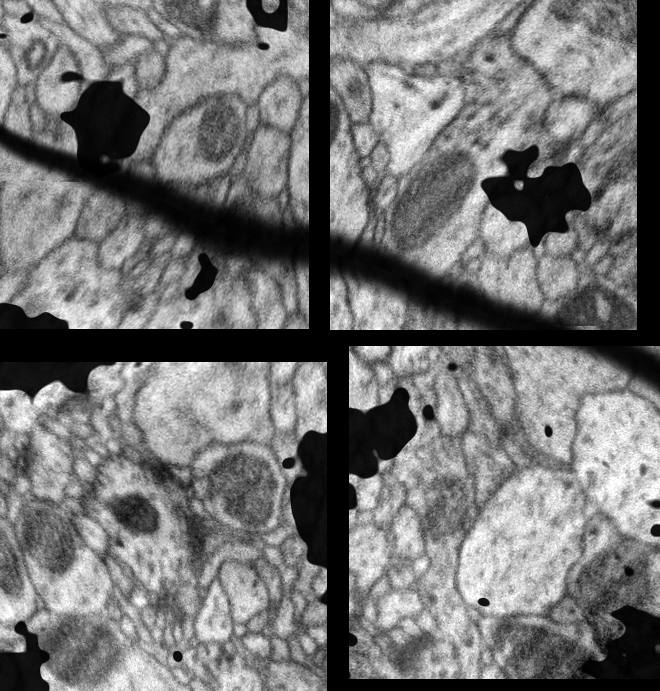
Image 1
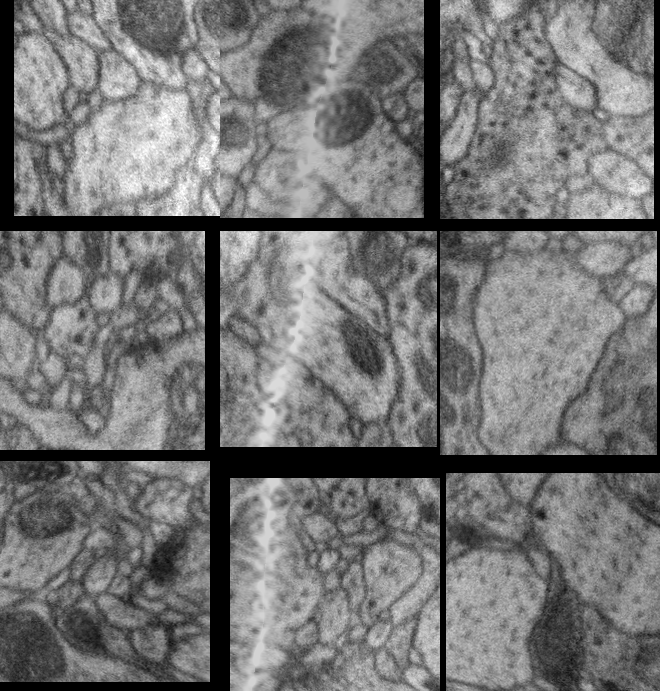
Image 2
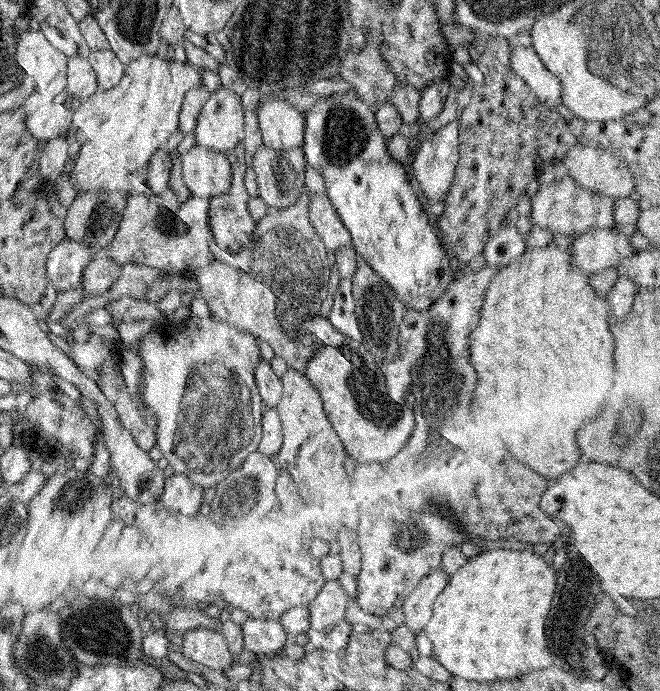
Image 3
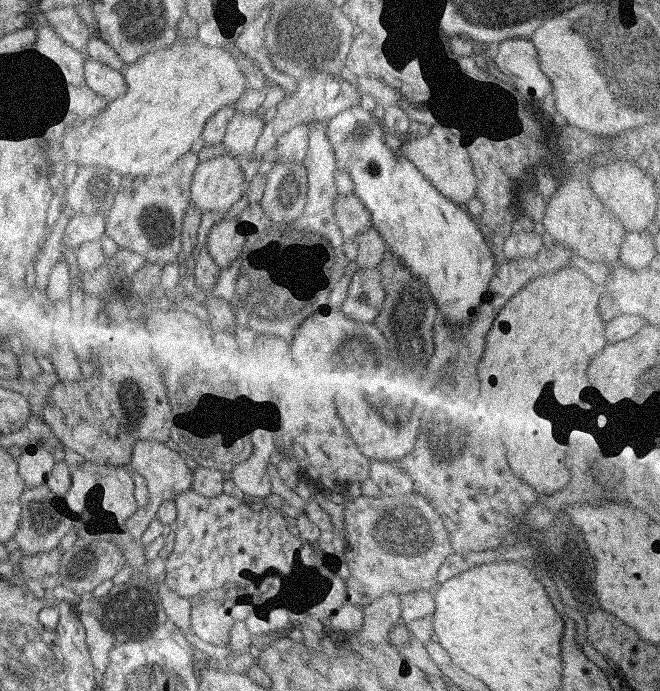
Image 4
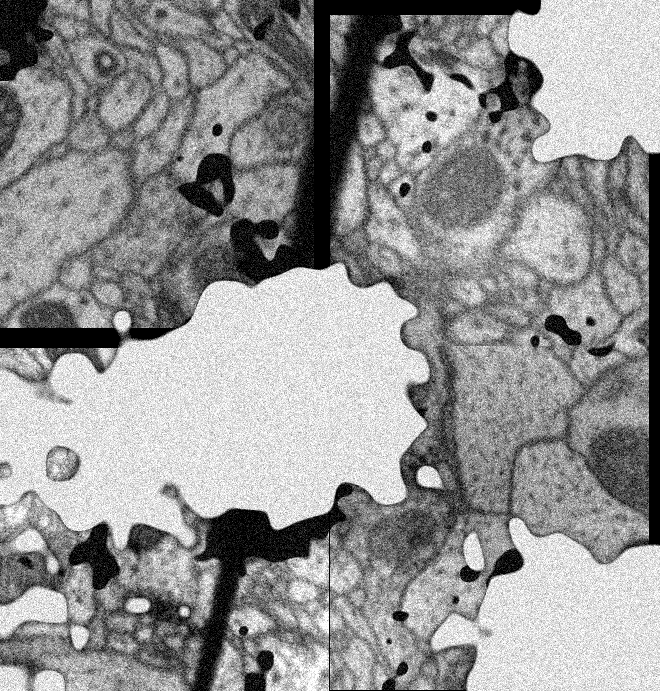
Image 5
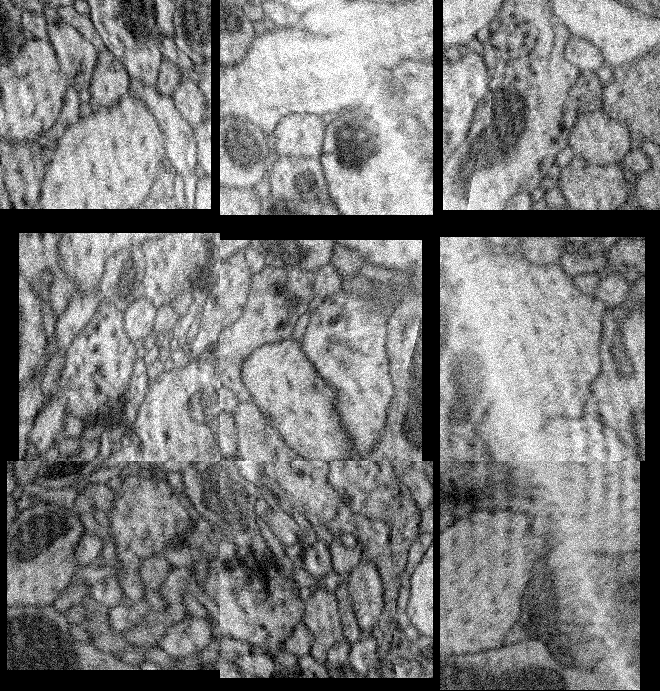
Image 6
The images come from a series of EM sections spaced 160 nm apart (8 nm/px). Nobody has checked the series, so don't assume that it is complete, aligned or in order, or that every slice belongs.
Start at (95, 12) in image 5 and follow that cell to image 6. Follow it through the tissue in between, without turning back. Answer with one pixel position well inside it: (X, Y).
(179, 138)

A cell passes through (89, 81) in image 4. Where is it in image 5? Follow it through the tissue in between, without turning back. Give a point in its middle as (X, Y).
(121, 102)

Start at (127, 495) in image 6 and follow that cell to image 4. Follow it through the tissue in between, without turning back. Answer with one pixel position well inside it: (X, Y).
(207, 482)

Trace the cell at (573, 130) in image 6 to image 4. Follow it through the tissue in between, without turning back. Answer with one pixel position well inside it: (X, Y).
(628, 194)

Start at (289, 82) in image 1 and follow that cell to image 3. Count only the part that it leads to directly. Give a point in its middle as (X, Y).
(281, 126)

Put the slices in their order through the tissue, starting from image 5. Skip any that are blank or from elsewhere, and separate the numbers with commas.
5, 1, 6, 2, 3, 4

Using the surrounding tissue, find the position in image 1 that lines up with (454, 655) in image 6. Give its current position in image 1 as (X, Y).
(509, 619)

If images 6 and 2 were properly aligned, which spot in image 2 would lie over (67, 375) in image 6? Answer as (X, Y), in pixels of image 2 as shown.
(36, 358)

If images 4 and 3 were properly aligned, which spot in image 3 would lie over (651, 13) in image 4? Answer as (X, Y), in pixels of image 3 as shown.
(647, 16)

